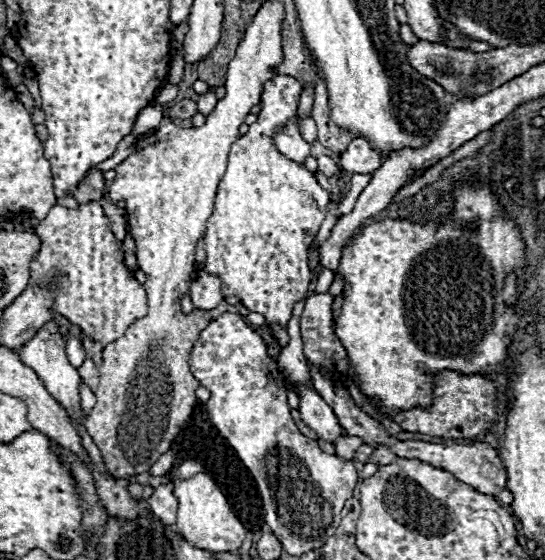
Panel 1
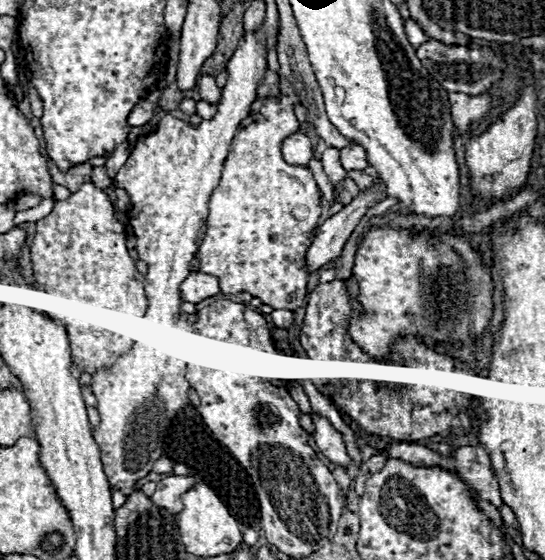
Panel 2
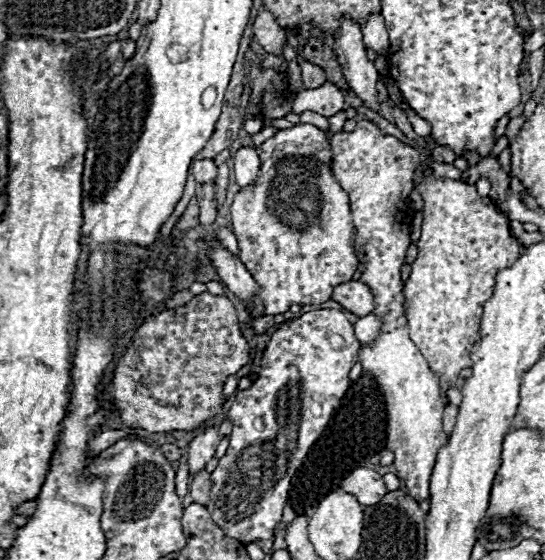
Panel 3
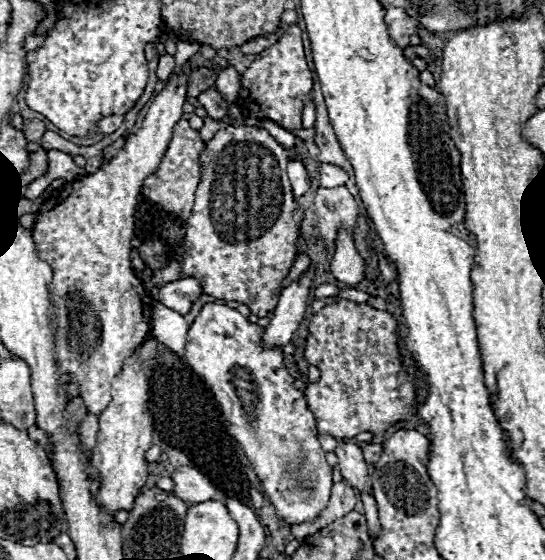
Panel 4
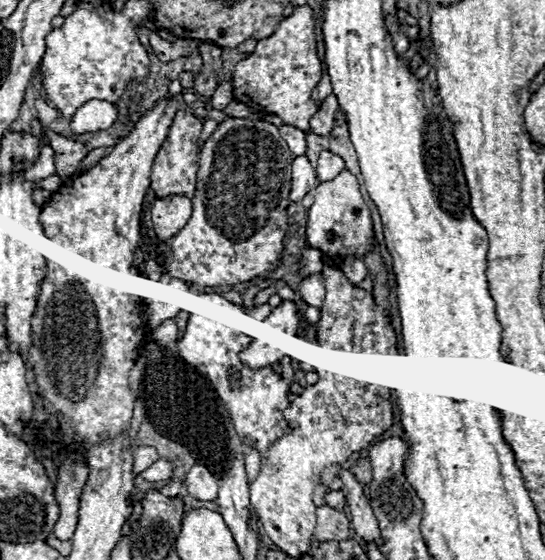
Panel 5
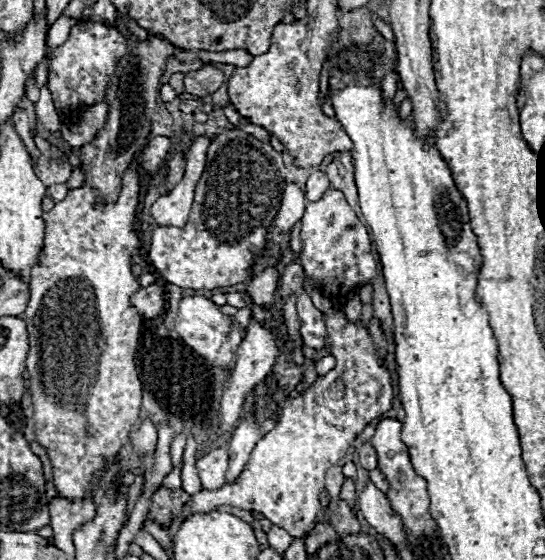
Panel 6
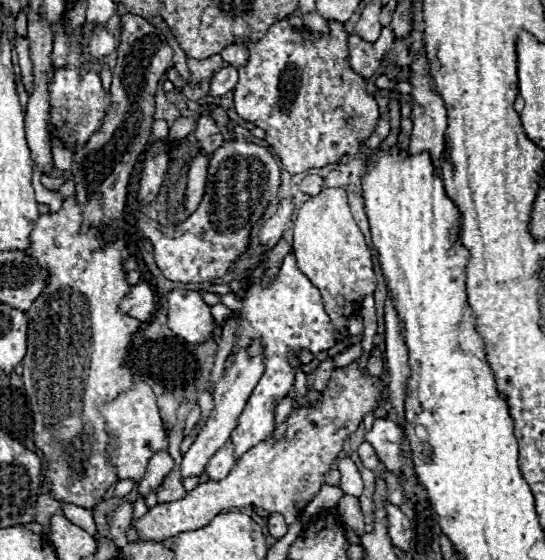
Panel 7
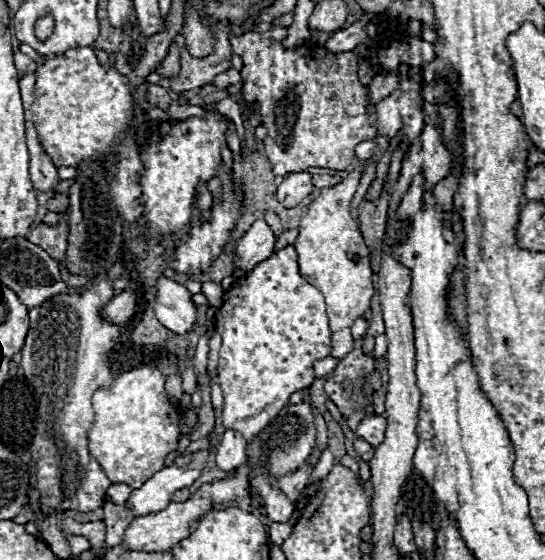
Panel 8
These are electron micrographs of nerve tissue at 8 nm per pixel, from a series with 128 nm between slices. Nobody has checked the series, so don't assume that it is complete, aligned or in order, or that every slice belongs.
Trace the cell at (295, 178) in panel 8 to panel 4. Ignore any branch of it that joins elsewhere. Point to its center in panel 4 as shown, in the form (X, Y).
(331, 177)

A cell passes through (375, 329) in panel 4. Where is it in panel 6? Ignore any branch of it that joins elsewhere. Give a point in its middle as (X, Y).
(288, 470)

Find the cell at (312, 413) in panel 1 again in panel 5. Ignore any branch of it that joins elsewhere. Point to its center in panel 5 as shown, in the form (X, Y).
(365, 524)

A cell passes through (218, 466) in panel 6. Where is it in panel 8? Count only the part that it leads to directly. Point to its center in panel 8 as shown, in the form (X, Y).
(232, 450)

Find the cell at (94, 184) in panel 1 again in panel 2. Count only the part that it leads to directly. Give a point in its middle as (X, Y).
(78, 175)

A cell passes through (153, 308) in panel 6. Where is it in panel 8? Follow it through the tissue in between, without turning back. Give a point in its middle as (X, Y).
(119, 311)

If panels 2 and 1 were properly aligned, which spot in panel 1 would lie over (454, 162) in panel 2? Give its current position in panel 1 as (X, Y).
(453, 169)

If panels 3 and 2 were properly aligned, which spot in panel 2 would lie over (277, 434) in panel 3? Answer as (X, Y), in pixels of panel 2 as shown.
(266, 441)

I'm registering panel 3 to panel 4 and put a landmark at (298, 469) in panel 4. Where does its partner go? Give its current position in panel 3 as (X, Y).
(246, 469)

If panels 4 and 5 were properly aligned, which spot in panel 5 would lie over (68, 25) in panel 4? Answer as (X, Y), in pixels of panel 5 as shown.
(72, 13)

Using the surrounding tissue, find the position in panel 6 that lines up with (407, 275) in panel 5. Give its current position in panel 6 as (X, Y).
(402, 289)

